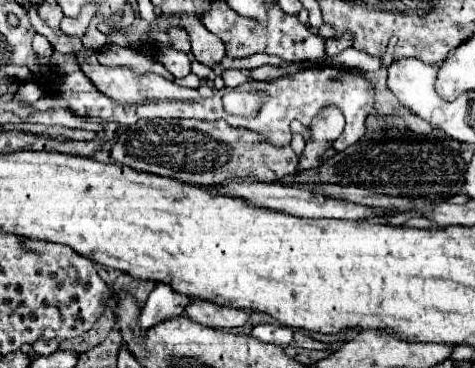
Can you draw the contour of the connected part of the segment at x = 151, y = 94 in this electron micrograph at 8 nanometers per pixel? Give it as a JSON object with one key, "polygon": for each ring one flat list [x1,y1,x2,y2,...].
{"polygon":[[82,50,76,54,78,58,78,64,82,68,82,72,94,82,94,86,106,94,108,98,120,102,120,104,136,104,136,102,150,102,150,100,202,100,202,96,198,96,196,90,192,88,182,88,166,78,162,78,160,74,152,74,152,72,146,72,146,74,138,74,134,72,132,68,126,68,126,66,102,66,96,58,96,52,94,50]]}

